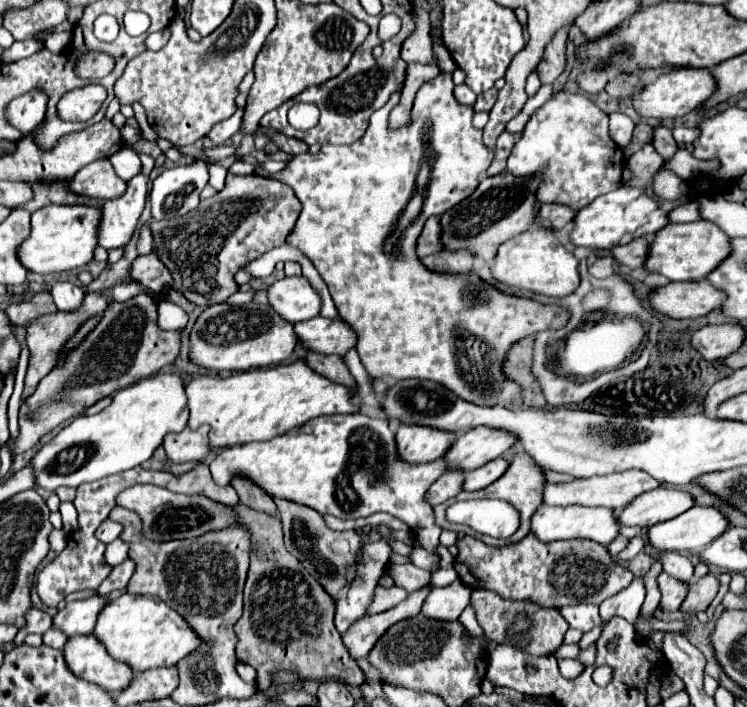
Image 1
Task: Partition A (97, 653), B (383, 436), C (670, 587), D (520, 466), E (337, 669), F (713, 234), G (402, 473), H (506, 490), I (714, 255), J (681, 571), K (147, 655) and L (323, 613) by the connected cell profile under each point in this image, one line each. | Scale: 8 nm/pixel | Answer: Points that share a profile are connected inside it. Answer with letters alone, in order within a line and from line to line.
A
B G
C
D H
E L
F I
J
K

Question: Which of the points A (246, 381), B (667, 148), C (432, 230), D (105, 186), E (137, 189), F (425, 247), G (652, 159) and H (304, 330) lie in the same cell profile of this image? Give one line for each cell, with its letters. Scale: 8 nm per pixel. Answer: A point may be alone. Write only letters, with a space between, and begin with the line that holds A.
A
B
C F
D
E
G
H

